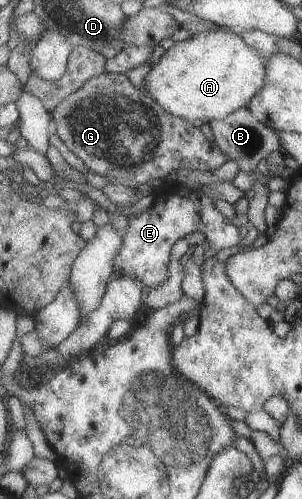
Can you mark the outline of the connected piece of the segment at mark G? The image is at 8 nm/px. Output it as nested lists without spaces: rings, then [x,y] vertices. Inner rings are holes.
[[[106,72],[88,80],[80,90],[57,104],[51,115],[59,138],[91,172],[104,176],[110,183],[128,188],[134,189],[152,180],[165,180],[178,169],[214,172],[230,160],[230,156],[208,138],[201,127],[197,128],[190,120],[166,112],[148,92],[138,90],[124,73]]]

